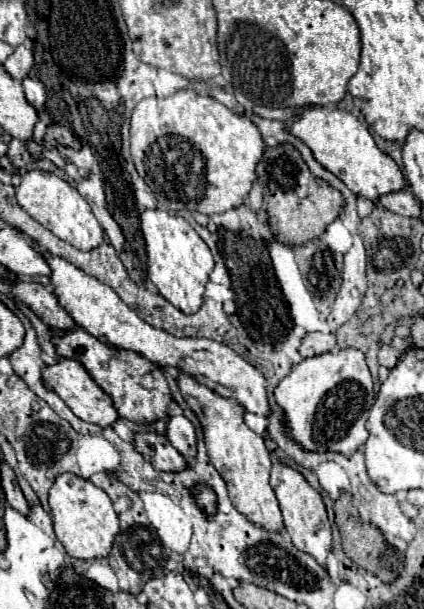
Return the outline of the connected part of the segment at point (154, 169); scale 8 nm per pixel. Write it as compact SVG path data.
M180 89L162 99L142 99L130 117L130 143L138 175L148 183L160 205L172 211L188 209L206 215L224 213L244 203L256 181L256 163L264 153L260 131L248 117L238 117L216 99L204 97L192 89Z

